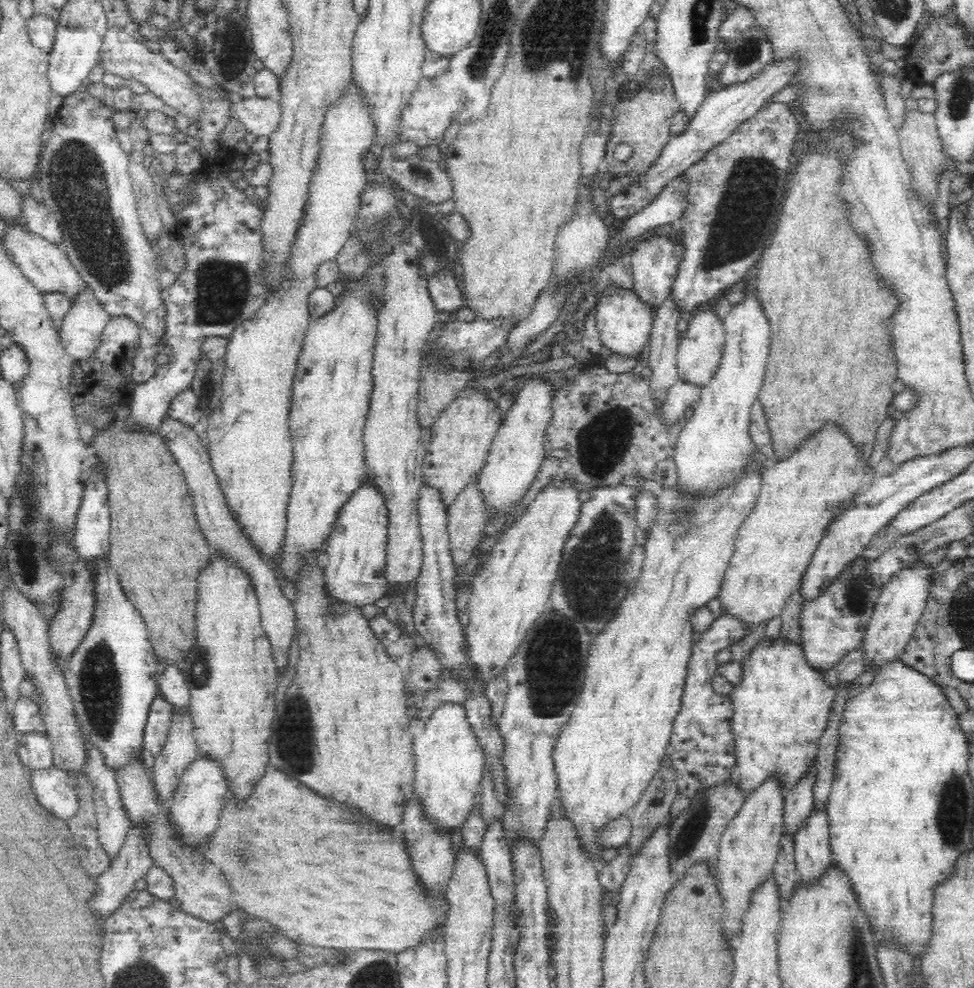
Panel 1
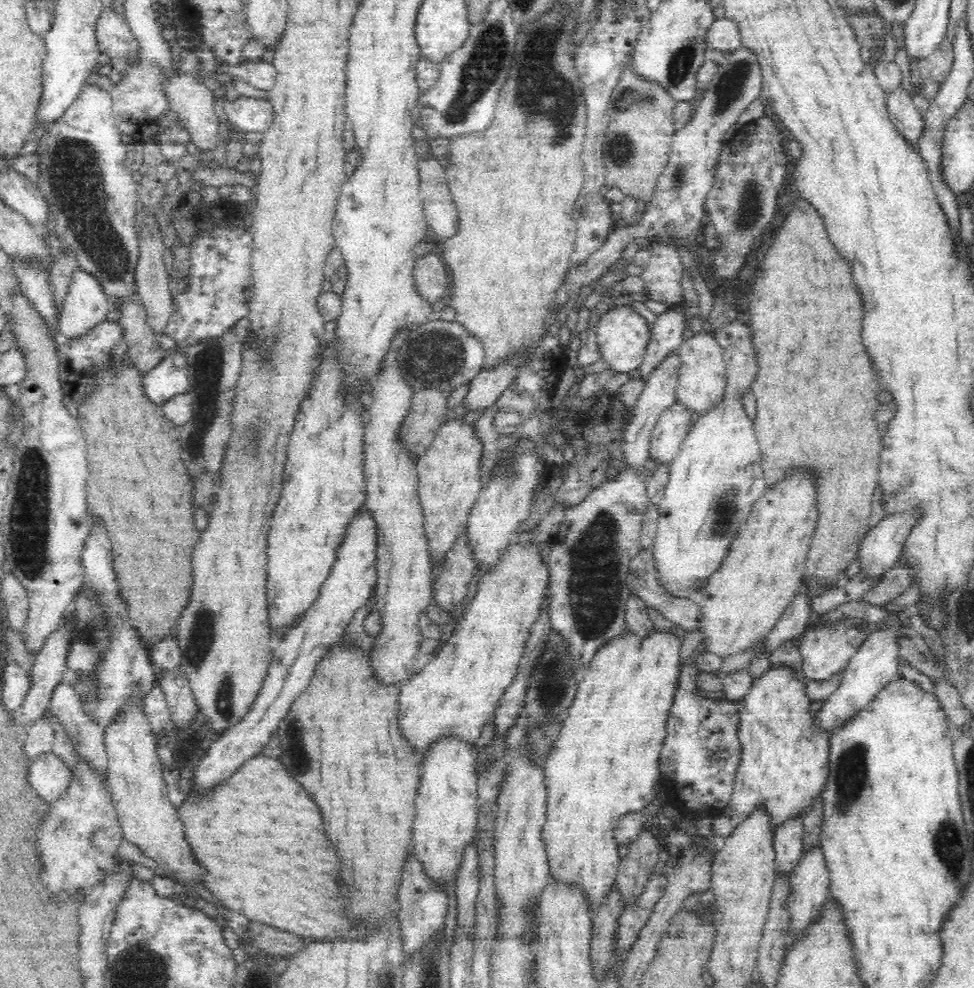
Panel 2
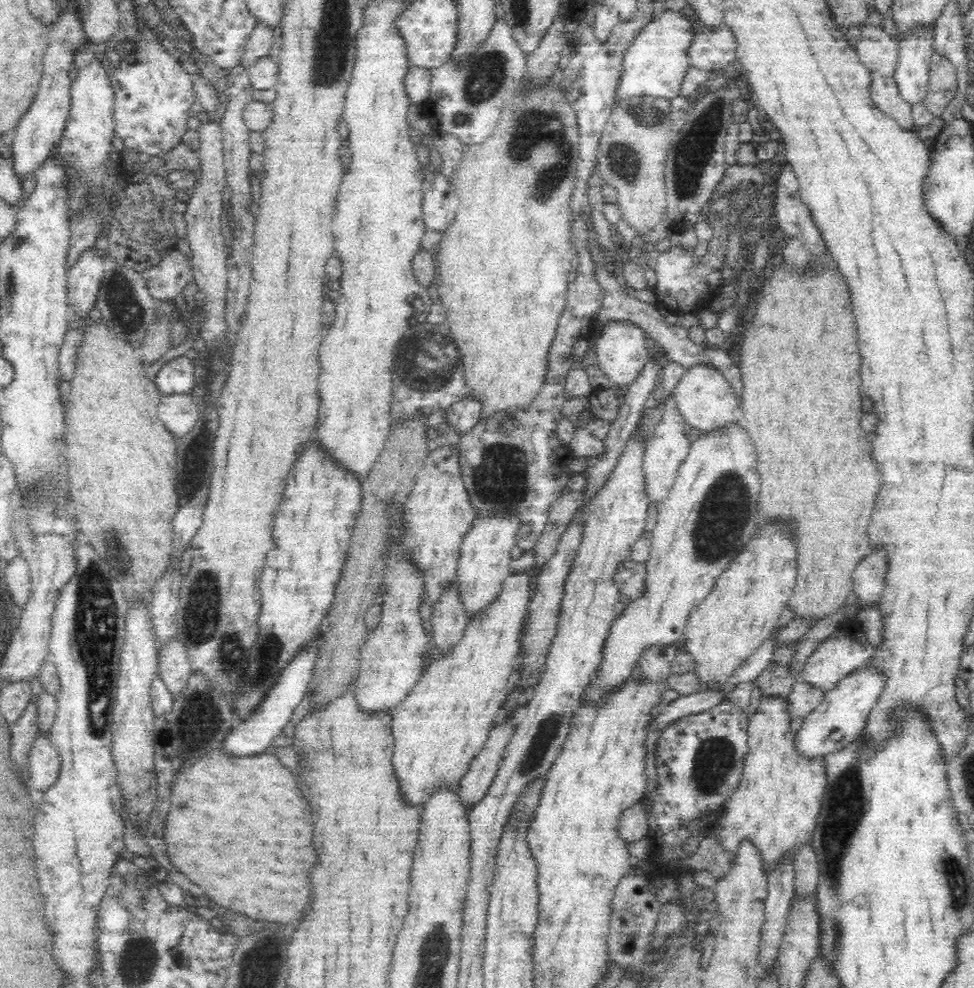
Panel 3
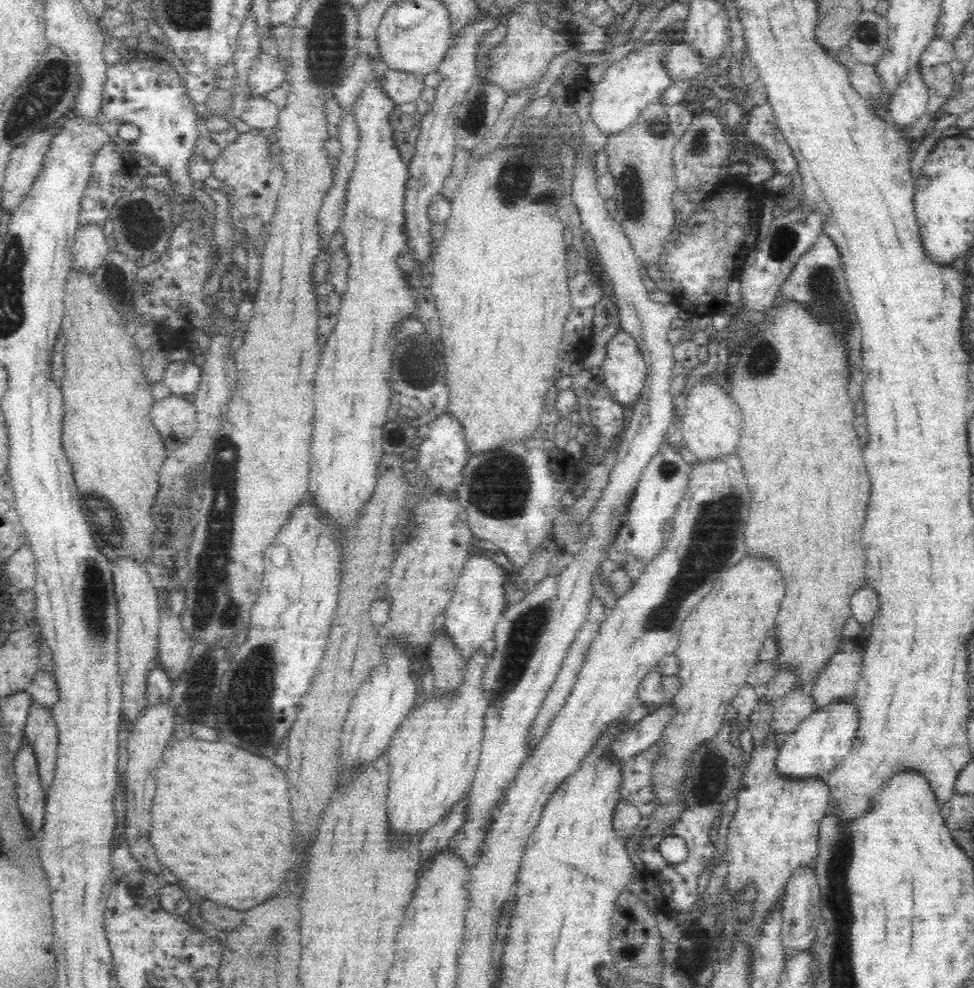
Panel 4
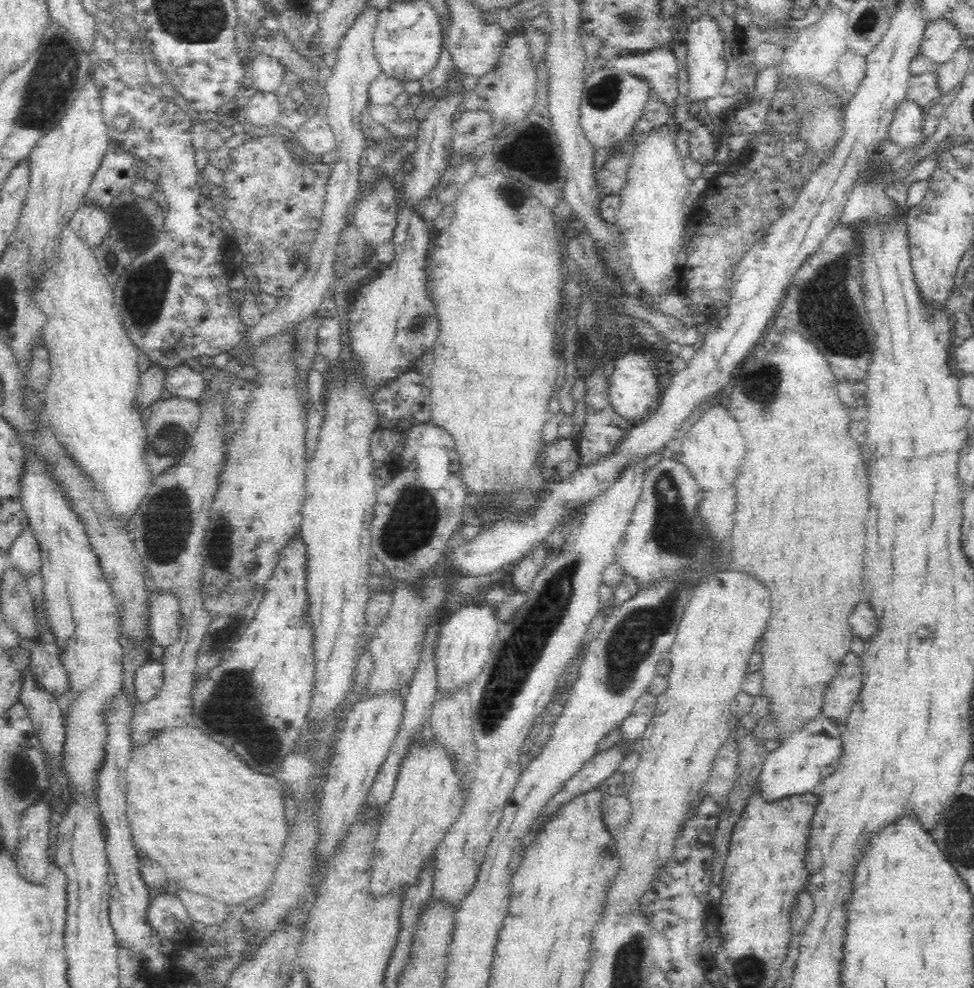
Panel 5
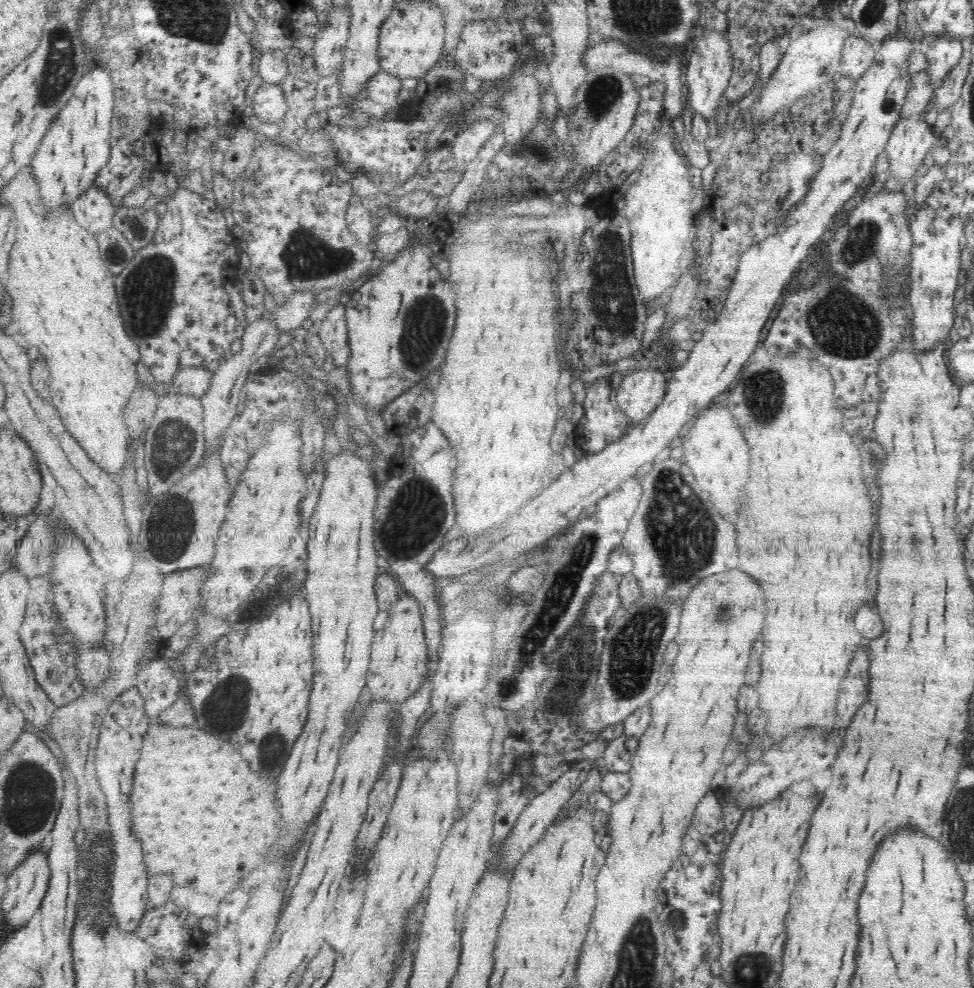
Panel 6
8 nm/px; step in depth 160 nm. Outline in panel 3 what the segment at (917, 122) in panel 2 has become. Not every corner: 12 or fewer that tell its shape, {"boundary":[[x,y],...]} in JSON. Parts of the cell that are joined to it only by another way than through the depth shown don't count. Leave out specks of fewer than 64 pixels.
{"boundary":[[872,71],[871,102],[906,129],[911,108],[902,103],[895,81]]}

